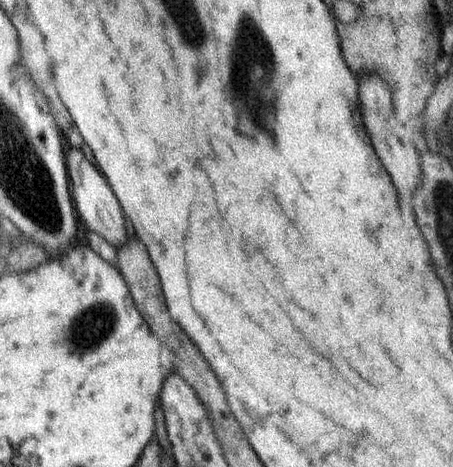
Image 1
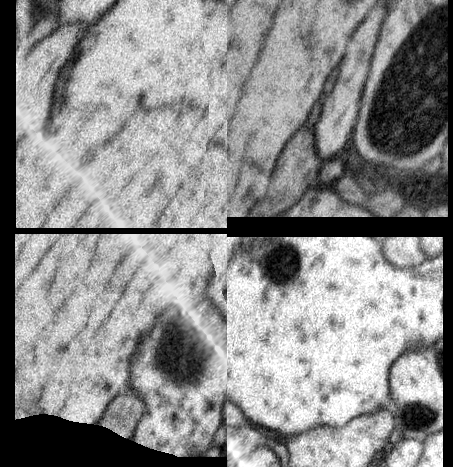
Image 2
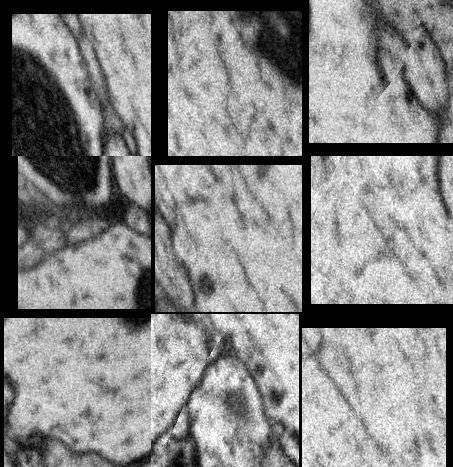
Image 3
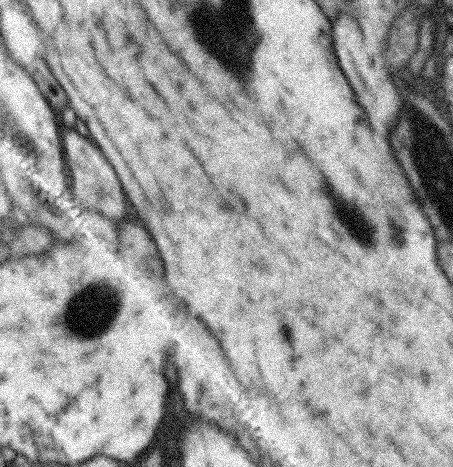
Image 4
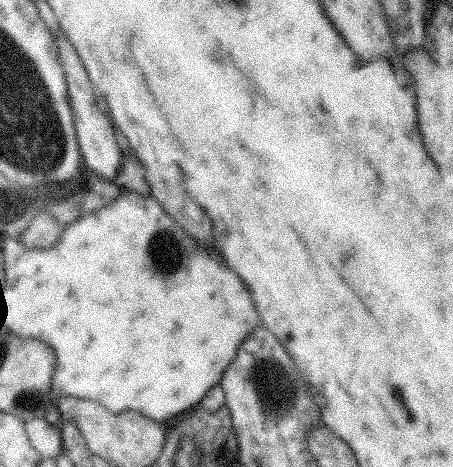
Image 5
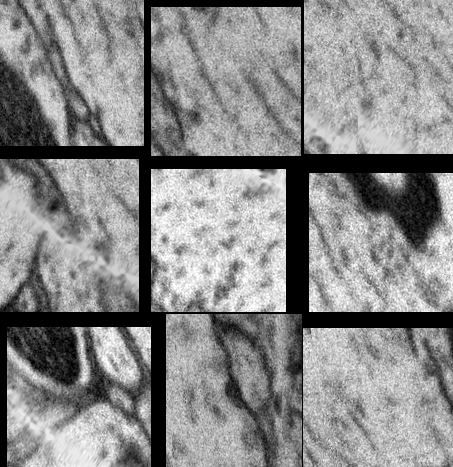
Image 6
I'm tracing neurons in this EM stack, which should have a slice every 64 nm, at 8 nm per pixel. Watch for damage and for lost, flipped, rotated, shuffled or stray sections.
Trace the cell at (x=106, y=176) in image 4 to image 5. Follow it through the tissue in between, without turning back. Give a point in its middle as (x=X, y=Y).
(x=101, y=150)

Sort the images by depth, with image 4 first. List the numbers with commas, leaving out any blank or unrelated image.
4, 1, 6, 3, 5, 2

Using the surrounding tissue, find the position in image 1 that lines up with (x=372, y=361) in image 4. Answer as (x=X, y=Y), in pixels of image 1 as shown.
(x=369, y=408)

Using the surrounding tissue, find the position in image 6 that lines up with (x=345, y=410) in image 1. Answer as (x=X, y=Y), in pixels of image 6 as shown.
(x=360, y=52)

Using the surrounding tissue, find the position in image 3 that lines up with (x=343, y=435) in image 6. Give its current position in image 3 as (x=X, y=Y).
(x=371, y=285)

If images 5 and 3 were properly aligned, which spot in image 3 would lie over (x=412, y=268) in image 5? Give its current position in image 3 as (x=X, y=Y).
(x=398, y=337)

